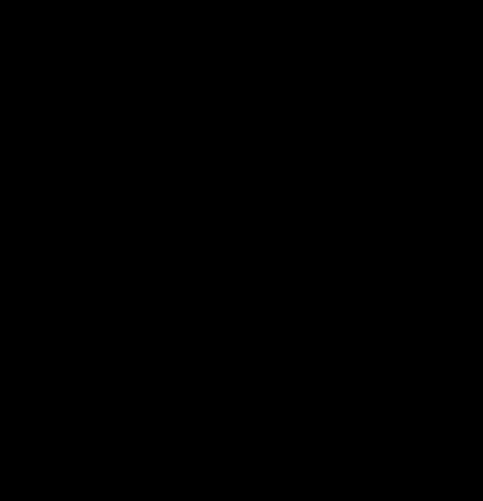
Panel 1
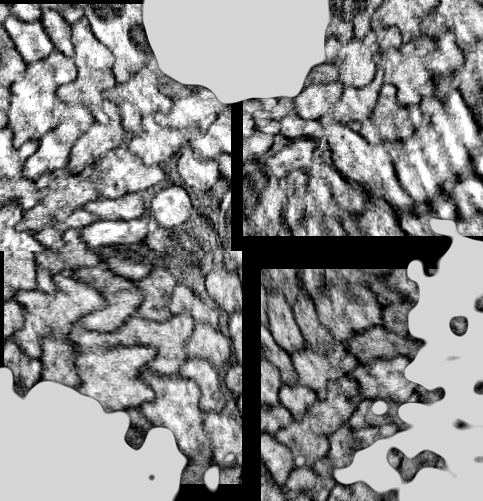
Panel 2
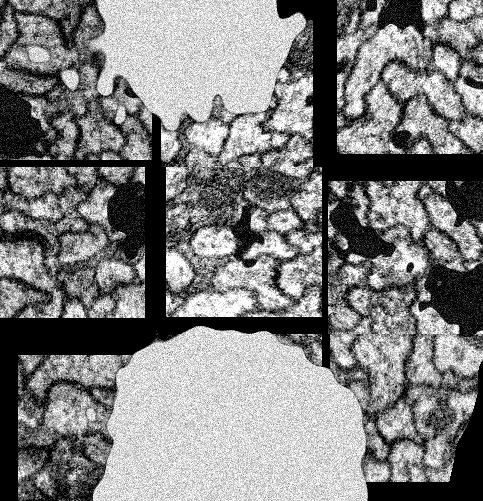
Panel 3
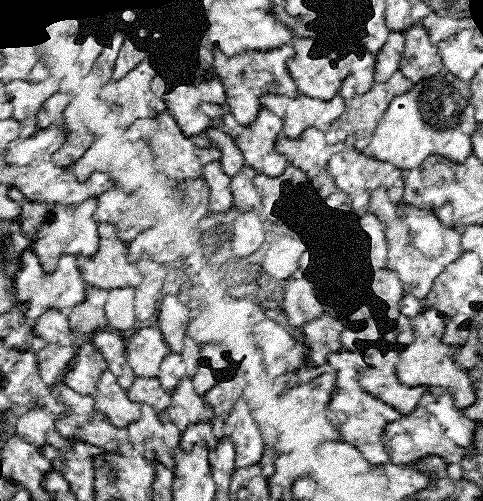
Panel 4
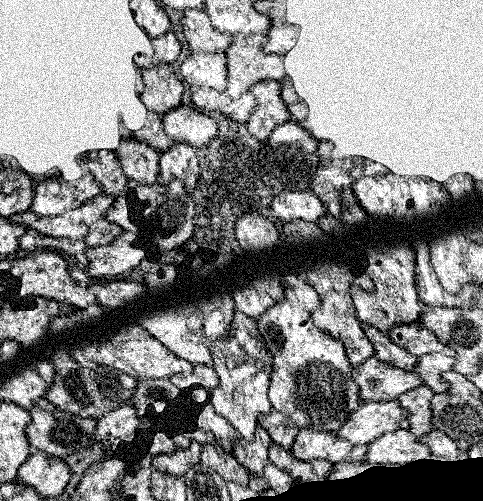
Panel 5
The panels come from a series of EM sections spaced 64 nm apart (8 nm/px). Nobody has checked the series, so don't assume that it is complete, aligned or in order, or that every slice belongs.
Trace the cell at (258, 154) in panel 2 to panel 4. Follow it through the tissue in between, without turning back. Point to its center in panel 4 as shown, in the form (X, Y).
(302, 305)

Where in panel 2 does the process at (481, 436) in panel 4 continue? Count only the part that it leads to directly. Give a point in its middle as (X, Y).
(470, 20)

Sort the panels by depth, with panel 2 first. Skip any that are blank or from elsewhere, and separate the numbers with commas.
2, 5, 3, 4

